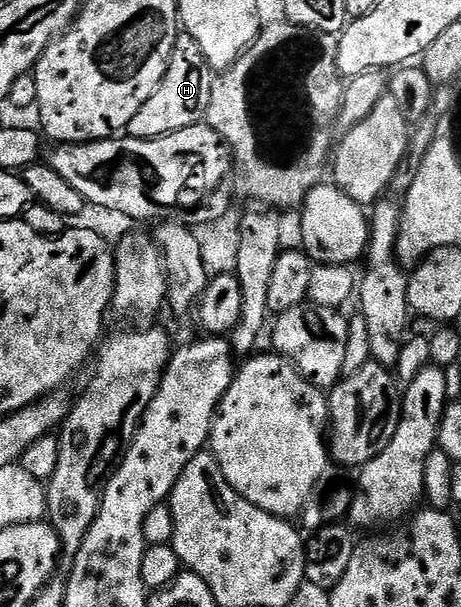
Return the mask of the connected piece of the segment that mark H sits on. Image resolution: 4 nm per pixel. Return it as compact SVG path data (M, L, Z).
M181 34L177 42L173 42L173 54L169 58L165 78L161 78L161 86L157 86L153 98L149 98L149 102L145 102L145 106L133 114L133 122L129 122L126 135L133 140L148 140L204 123L209 110L212 83L213 69L205 54L201 54L201 46L197 46L191 36Z

